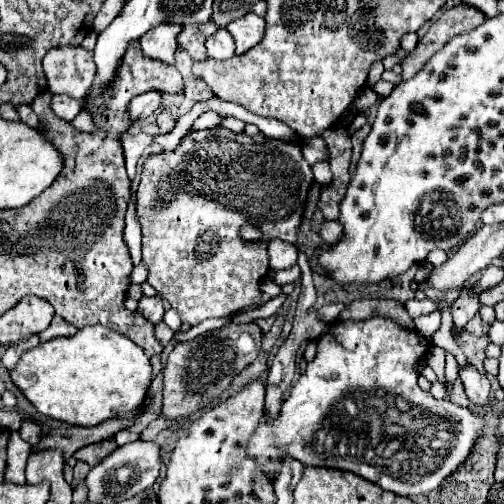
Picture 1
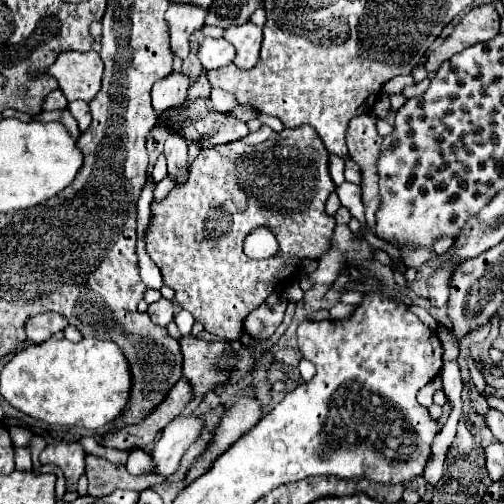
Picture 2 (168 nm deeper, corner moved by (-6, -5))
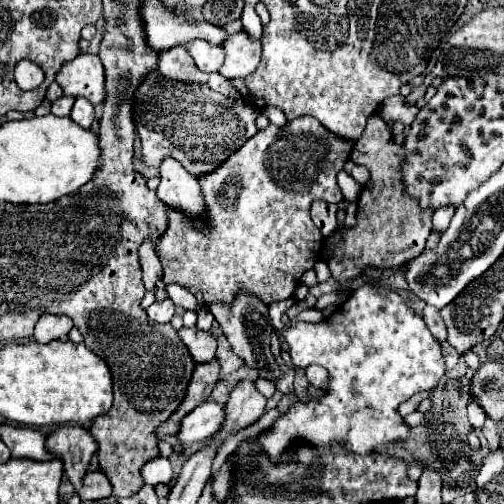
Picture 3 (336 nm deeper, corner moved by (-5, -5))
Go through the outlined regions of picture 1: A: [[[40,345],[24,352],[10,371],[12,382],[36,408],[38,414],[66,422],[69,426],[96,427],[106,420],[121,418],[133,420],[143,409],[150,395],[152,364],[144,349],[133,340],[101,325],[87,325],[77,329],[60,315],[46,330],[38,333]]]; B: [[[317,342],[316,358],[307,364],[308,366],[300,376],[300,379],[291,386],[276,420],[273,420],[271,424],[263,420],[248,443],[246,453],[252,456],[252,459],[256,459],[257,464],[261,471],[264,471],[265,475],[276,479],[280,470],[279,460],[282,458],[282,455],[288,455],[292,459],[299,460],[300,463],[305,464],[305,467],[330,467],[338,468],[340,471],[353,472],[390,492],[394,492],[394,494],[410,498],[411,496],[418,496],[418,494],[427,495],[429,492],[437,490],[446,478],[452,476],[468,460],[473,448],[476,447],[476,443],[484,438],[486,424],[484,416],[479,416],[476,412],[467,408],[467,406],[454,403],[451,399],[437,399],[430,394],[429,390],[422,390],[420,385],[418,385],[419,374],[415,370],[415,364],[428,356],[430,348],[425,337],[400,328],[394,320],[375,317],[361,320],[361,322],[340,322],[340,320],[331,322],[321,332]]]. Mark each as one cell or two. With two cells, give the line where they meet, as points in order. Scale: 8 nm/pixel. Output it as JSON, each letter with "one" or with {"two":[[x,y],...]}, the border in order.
{"A":{"two":[[77,329],[69,336],[57,336],[41,343]]},"B":"one"}

